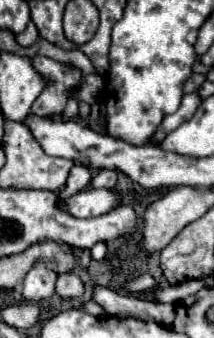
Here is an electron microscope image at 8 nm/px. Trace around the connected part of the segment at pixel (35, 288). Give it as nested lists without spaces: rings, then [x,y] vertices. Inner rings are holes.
[[[40,261],[36,267],[26,275],[24,285],[22,285],[22,297],[30,301],[42,301],[48,299],[54,293],[54,283],[56,283],[56,273],[46,269]]]

